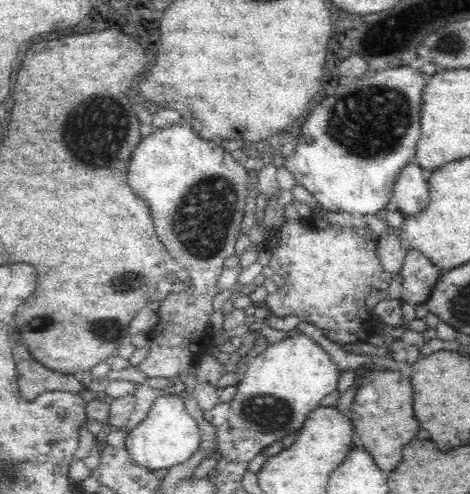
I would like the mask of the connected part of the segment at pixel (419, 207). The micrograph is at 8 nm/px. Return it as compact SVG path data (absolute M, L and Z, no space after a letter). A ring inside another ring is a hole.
M416 160L399 172L391 196L397 202L398 210L405 216L416 216L430 204L427 175Z

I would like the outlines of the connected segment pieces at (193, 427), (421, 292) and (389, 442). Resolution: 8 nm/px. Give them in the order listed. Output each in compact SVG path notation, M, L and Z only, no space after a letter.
M161 394L152 404L147 417L126 436L124 447L140 467L160 470L172 468L188 460L200 446L200 433L196 419L190 416L185 403L177 394Z
M408 250L405 252L405 260L399 274L404 285L402 300L424 304L432 294L434 284L438 282L442 271L422 252Z
M368 367L361 370L356 385L358 392L350 407L350 420L356 437L363 449L374 459L384 476L389 477L392 470L400 464L403 448L414 440L420 424L414 414L413 387L409 378L398 370L372 371Z

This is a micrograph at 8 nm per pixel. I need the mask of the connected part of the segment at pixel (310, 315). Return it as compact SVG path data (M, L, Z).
M284 218L284 222L270 234L263 245L271 251L269 268L274 274L284 278L287 283L280 286L274 294L264 299L270 313L278 318L295 315L303 322L311 323L318 327L326 338L340 343L368 343L370 334L366 332L370 328L368 312L364 300L373 291L386 291L393 279L392 275L384 271L377 256L377 243L368 225L363 227L351 226L343 228L337 225L327 226L324 230L318 230L311 226L308 219Z

